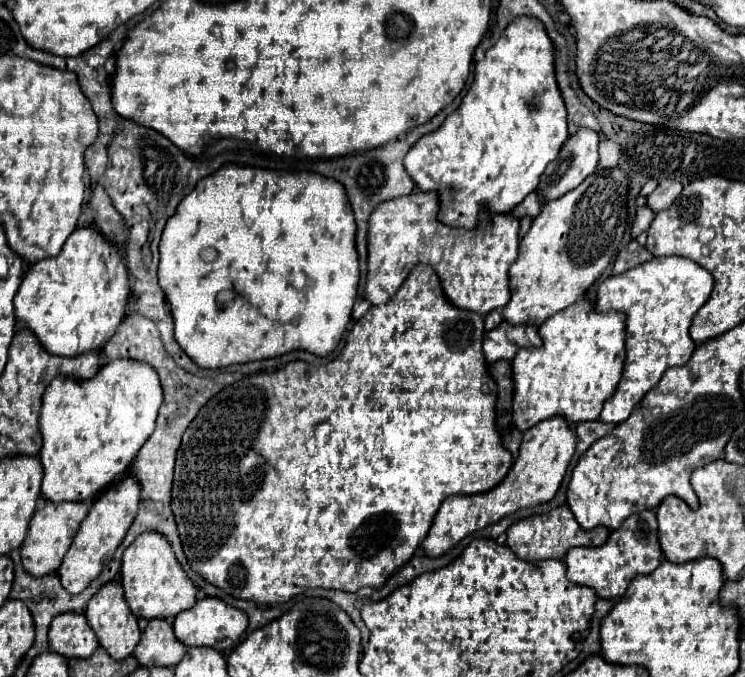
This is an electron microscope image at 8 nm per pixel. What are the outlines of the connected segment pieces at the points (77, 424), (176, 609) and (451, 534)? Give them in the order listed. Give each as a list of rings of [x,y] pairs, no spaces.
[[[132,359],[110,361],[92,379],[86,381],[58,375],[44,391],[40,419],[38,419],[42,433],[40,463],[44,467],[42,497],[52,503],[86,501],[98,495],[100,491],[104,491],[112,481],[124,477],[136,453],[154,431],[160,405],[162,405],[160,379],[150,365],[140,361],[132,361]]]
[[[142,533],[136,541],[124,551],[120,567],[120,583],[124,587],[124,597],[134,617],[144,619],[168,619],[172,621],[180,611],[194,607],[196,603],[196,585],[186,577],[182,565],[176,561],[168,541],[154,533]]]
[[[546,419],[544,423],[538,423],[536,427],[532,427],[532,431],[526,431],[522,435],[518,459],[514,461],[514,465],[510,467],[508,475],[504,477],[504,481],[500,485],[496,485],[494,489],[480,493],[480,495],[448,497],[442,503],[426,539],[422,541],[424,553],[432,559],[442,557],[450,549],[454,549],[456,543],[460,539],[464,539],[466,535],[470,535],[478,529],[484,529],[492,523],[498,523],[502,517],[506,517],[518,509],[548,503],[556,495],[556,491],[562,483],[566,467],[574,455],[576,441],[578,439],[576,439],[574,429],[568,427],[568,423],[564,423],[564,419]]]

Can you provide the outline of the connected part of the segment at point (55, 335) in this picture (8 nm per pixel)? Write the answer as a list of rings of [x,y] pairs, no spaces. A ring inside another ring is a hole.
[[[90,225],[78,227],[60,255],[38,261],[24,275],[14,299],[16,321],[32,331],[52,355],[76,357],[102,349],[124,319],[130,295],[130,277],[116,247]]]

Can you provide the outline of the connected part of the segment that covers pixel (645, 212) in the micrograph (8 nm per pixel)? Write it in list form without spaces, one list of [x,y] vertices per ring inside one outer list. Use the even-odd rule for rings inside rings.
[[[640,207],[634,217],[634,223],[632,223],[632,239],[636,239],[640,233],[644,233],[650,227],[652,219],[654,219],[654,213],[648,207]]]

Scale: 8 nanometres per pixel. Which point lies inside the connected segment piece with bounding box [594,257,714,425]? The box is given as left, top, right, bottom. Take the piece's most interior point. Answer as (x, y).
(659, 298)

